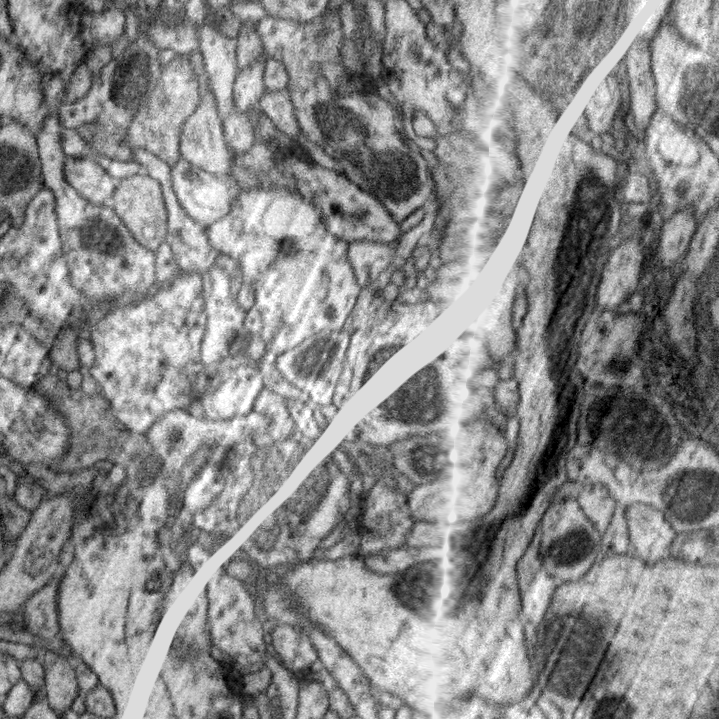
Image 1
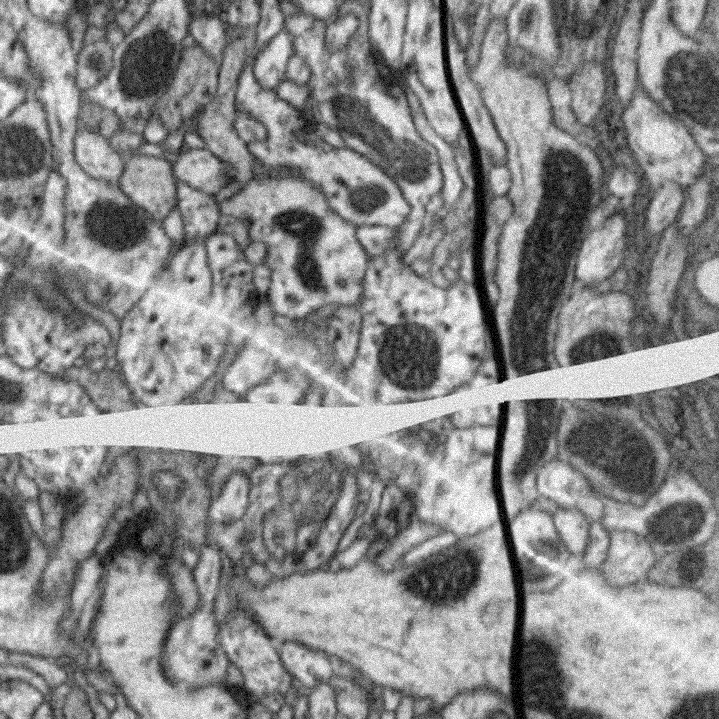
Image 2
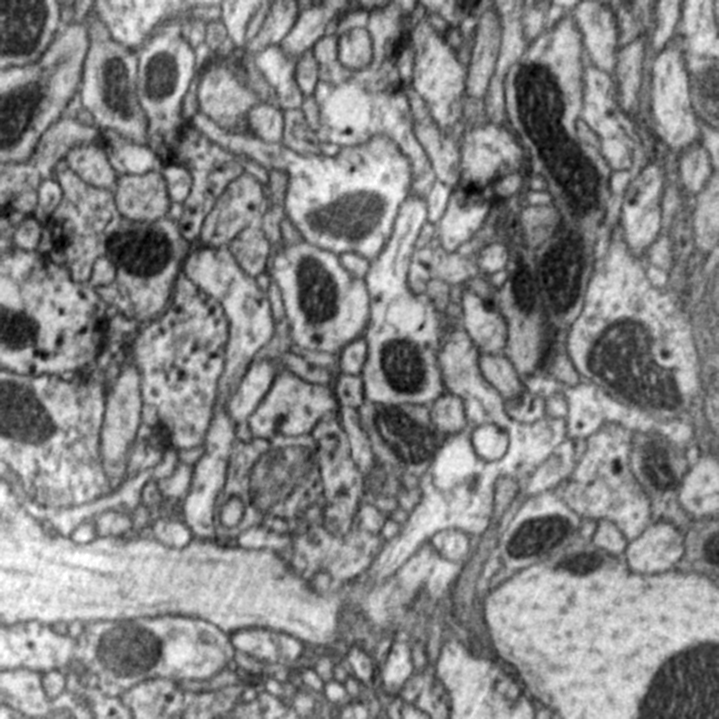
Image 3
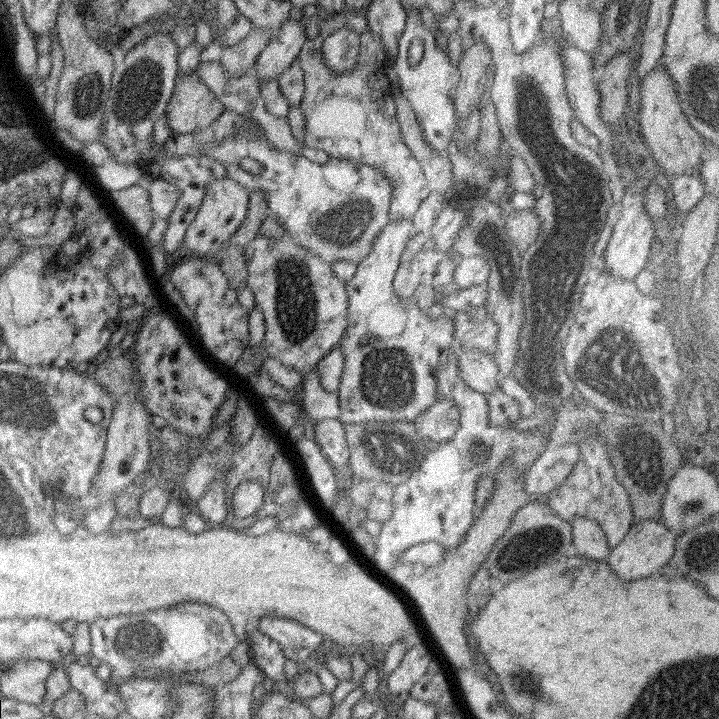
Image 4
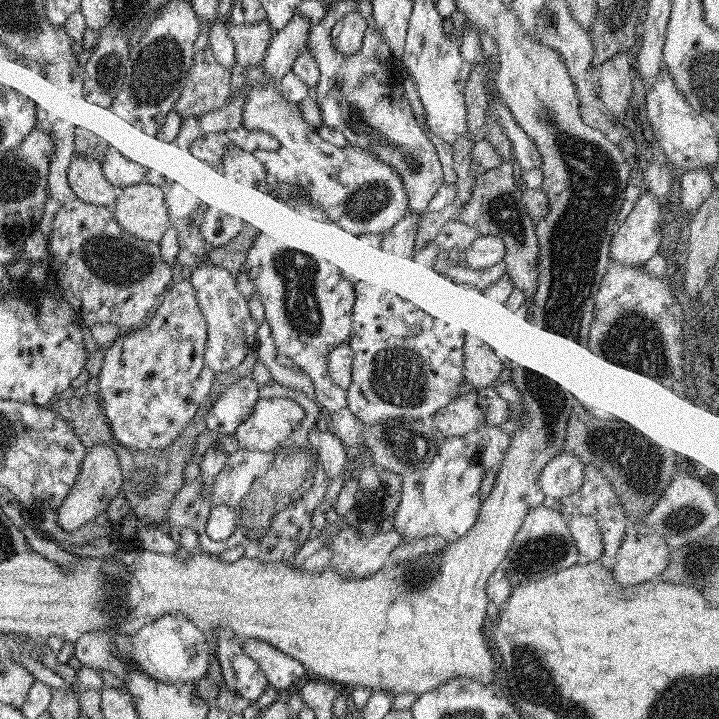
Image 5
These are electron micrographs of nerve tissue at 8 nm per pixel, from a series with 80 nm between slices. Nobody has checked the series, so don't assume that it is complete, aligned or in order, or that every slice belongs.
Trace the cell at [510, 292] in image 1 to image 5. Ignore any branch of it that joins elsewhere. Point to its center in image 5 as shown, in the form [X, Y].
[482, 367]

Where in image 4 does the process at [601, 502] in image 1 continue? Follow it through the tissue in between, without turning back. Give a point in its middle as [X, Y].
[588, 538]

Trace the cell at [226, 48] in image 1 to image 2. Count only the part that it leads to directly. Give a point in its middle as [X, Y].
[360, 193]

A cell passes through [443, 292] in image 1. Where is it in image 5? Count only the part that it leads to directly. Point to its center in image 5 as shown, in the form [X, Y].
[486, 251]

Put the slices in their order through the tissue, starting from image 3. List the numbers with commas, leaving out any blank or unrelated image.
3, 4, 5, 2, 1

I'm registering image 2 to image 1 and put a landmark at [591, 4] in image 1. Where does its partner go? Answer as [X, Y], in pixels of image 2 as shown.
[581, 5]

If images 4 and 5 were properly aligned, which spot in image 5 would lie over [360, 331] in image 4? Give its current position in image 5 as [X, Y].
[370, 331]

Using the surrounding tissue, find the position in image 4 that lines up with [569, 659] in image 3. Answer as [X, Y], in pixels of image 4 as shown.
[553, 670]

